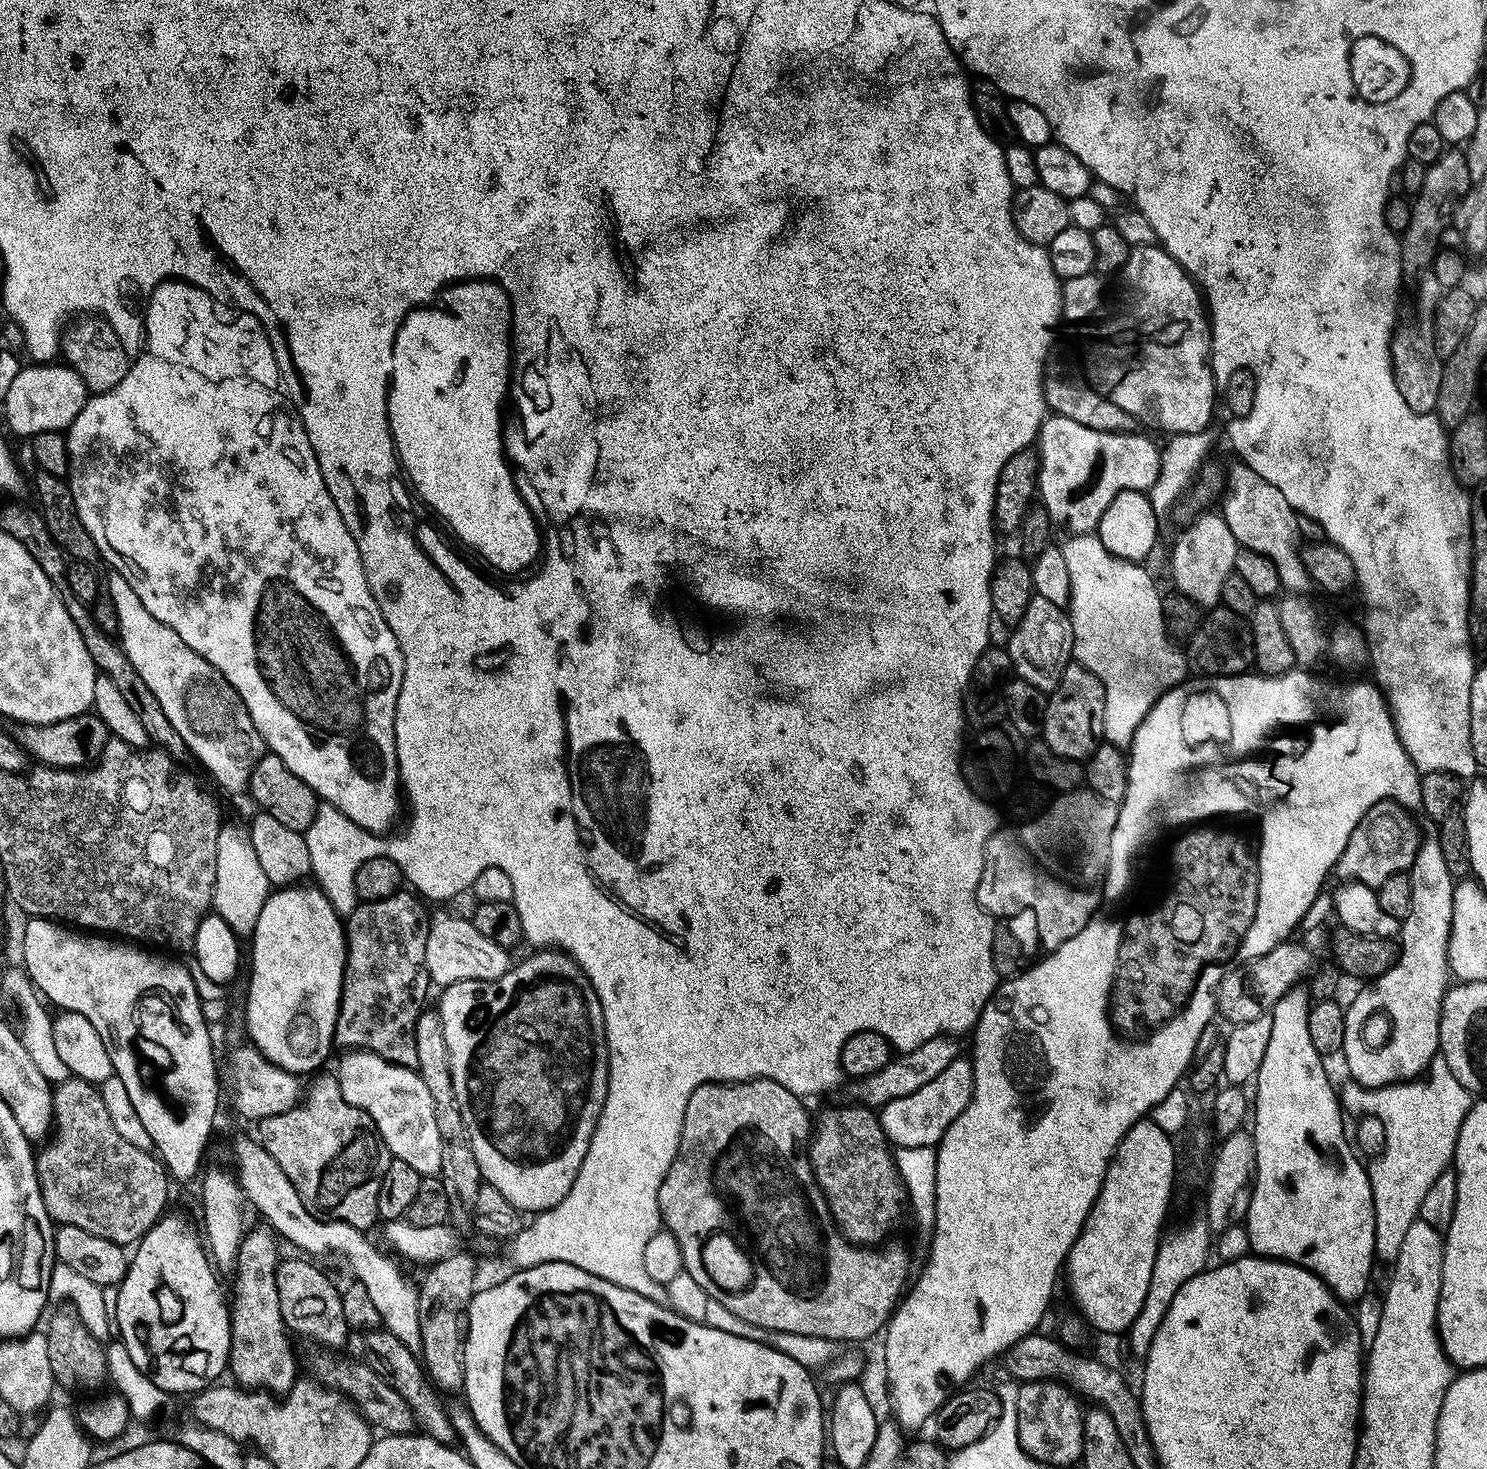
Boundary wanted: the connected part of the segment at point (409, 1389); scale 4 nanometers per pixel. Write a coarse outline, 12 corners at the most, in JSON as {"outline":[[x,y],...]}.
{"outline":[[385,1328],[363,1340],[369,1364],[405,1398],[417,1431],[458,1438],[415,1351]]}

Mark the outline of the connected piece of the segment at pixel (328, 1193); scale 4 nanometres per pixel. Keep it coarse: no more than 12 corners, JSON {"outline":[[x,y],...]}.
{"outline":[[335,1075],[259,1121],[313,1216],[368,1230],[394,1157]]}

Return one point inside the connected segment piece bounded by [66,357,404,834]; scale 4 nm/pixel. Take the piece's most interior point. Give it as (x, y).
(216, 512)

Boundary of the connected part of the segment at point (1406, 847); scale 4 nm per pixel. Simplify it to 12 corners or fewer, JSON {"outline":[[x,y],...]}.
{"outline":[[1396,800],[1366,810],[1336,863],[1375,890],[1416,861],[1422,832]]}

